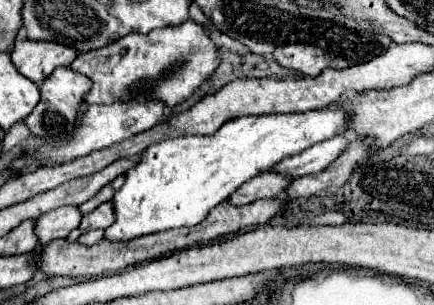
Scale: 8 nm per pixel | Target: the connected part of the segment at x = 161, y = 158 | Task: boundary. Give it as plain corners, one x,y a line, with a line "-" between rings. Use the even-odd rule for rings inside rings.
326,107
326,109
306,111
306,113
292,113
292,115
236,117
224,123
214,135
184,135
178,139
160,141
142,153
138,165
126,173
126,183
122,185
122,189
114,193
112,205
114,205
116,221
104,231
104,239
126,243
136,237
144,237
164,229
198,225
212,207
226,201
228,195
234,193
244,181
270,169
282,157
300,153
314,143
320,143
328,137
342,133
344,129
346,129
346,113
342,109

